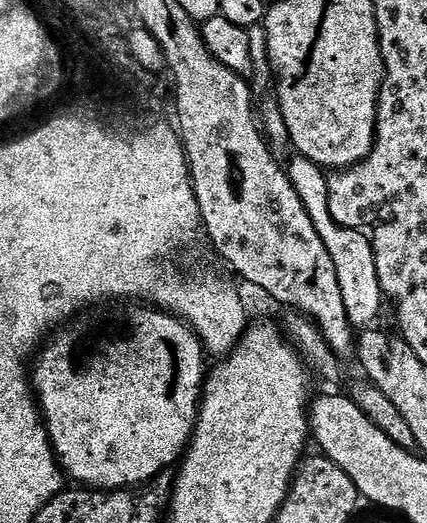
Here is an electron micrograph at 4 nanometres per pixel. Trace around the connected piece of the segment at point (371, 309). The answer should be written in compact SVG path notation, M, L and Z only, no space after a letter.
M300 154L296 155L285 169L292 189L299 195L299 200L307 210L315 232L319 234L320 241L331 255L348 321L351 322L354 331L362 332L370 329L381 312L383 302L385 303L384 288L378 277L378 266L375 262L372 241L362 232L353 231L335 222L330 213L329 181L324 169Z

